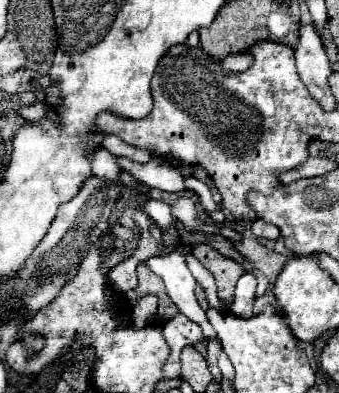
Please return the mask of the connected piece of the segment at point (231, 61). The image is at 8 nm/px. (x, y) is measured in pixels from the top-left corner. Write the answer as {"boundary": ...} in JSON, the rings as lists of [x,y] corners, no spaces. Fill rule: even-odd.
{"boundary":[[[243,52],[243,54],[231,54],[223,60],[221,64],[221,70],[225,74],[237,74],[237,72],[243,72],[245,68],[251,66],[251,52]]]}

